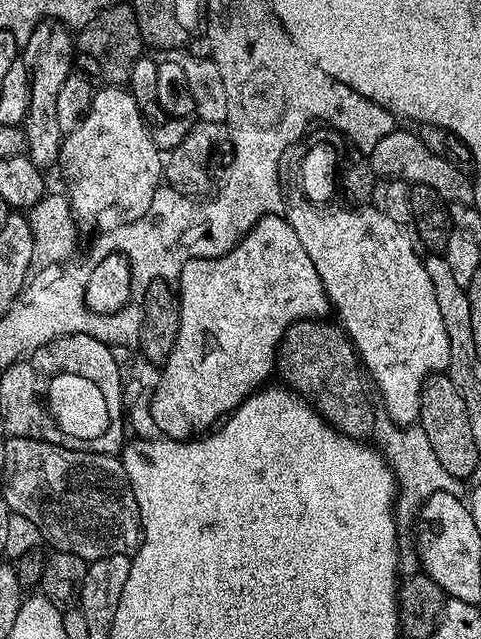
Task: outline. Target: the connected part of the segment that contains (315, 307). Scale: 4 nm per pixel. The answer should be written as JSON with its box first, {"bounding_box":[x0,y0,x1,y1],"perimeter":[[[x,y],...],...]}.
{"bounding_box":[151,215,332,441],"perimeter":[[[276,215],[273,217],[261,218],[250,231],[238,238],[236,245],[239,245],[236,249],[228,248],[222,255],[198,255],[186,260],[177,278],[177,310],[179,313],[177,343],[161,366],[163,378],[156,383],[155,389],[153,388],[153,392],[151,393],[153,419],[158,432],[162,434],[164,438],[173,441],[190,441],[196,435],[206,434],[216,422],[234,413],[237,406],[241,404],[245,398],[250,397],[252,393],[256,392],[256,390],[266,382],[263,380],[265,380],[270,373],[272,376],[275,354],[278,350],[279,342],[283,340],[285,331],[293,322],[323,319],[332,312],[331,301],[327,298],[327,292],[321,283],[321,275],[317,275],[317,267],[313,267],[313,259],[309,259],[309,255],[305,255],[305,247],[301,247],[301,243],[297,239],[297,231],[293,231],[293,227],[288,223],[286,216]]]}

